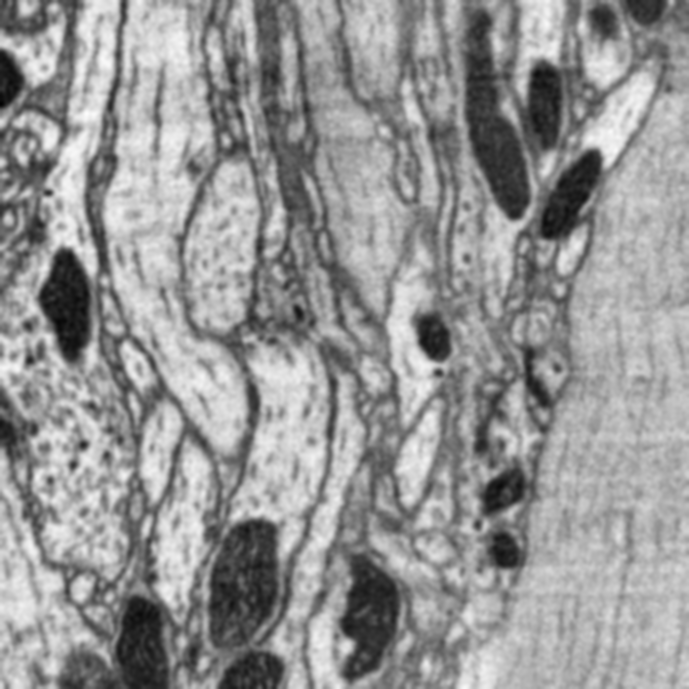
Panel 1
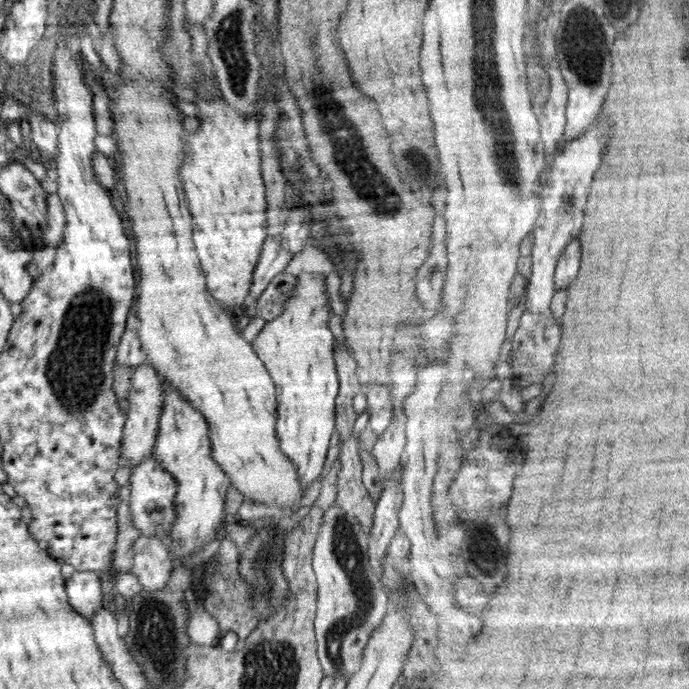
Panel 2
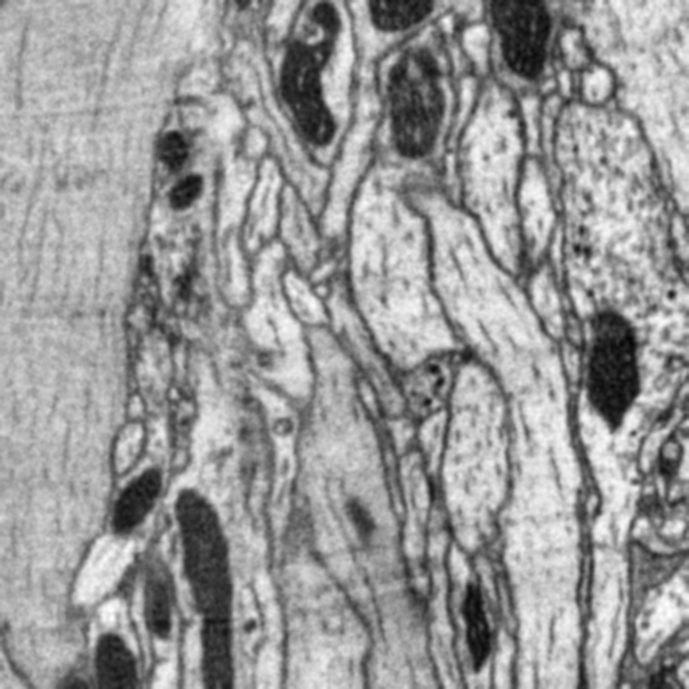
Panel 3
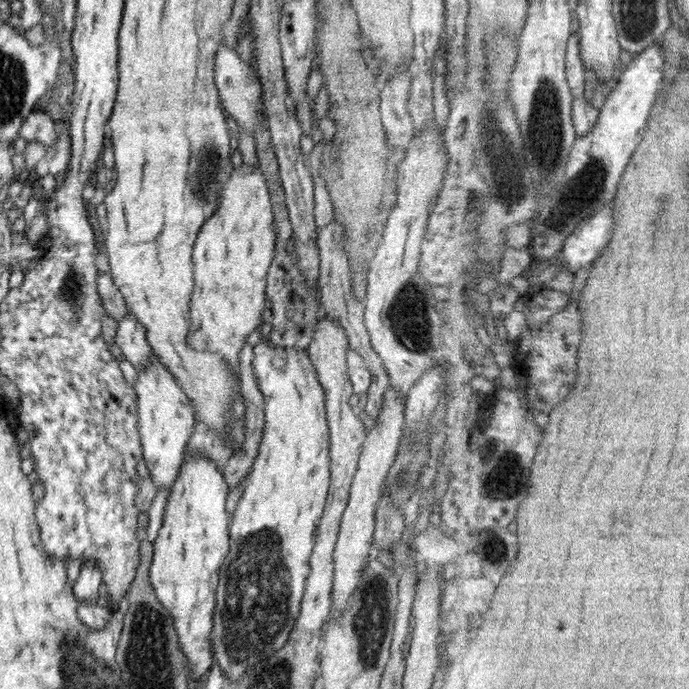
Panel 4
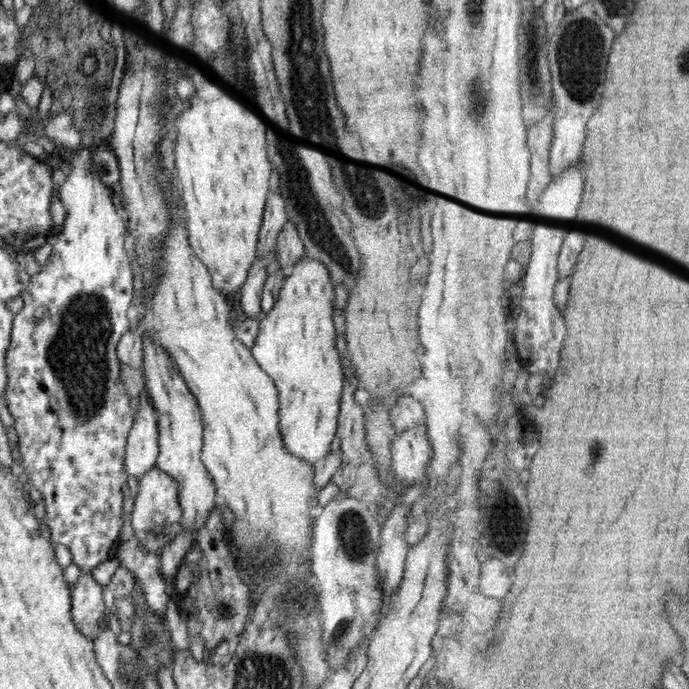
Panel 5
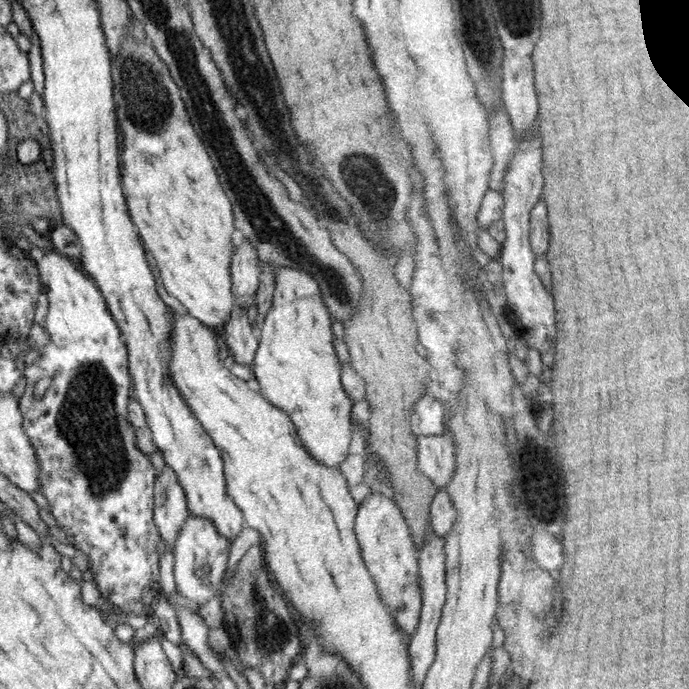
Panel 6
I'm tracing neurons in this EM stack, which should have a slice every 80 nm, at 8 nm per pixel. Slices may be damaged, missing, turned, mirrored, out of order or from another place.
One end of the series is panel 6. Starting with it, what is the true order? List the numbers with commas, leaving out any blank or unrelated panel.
6, 5, 2, 3, 1, 4

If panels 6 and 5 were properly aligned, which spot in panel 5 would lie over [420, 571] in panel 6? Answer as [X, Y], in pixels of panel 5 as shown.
[372, 577]

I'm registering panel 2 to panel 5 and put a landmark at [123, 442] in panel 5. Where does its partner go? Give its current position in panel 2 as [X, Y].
[114, 451]

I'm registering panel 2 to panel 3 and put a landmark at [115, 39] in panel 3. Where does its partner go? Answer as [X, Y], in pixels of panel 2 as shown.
[552, 685]

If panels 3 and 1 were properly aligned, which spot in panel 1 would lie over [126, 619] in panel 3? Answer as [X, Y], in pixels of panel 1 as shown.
[587, 77]

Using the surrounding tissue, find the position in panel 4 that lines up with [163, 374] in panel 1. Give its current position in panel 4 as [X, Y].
[166, 370]

